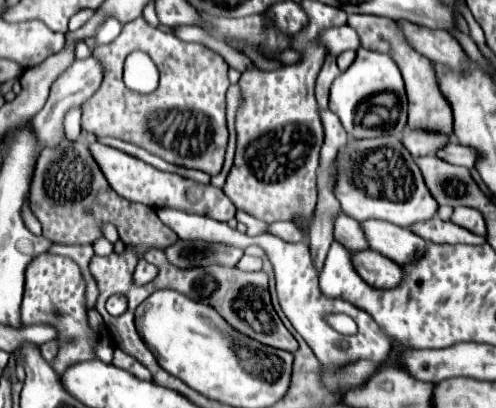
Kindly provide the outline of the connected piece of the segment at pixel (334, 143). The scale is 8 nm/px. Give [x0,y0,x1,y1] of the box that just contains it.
[318,109,348,179]

